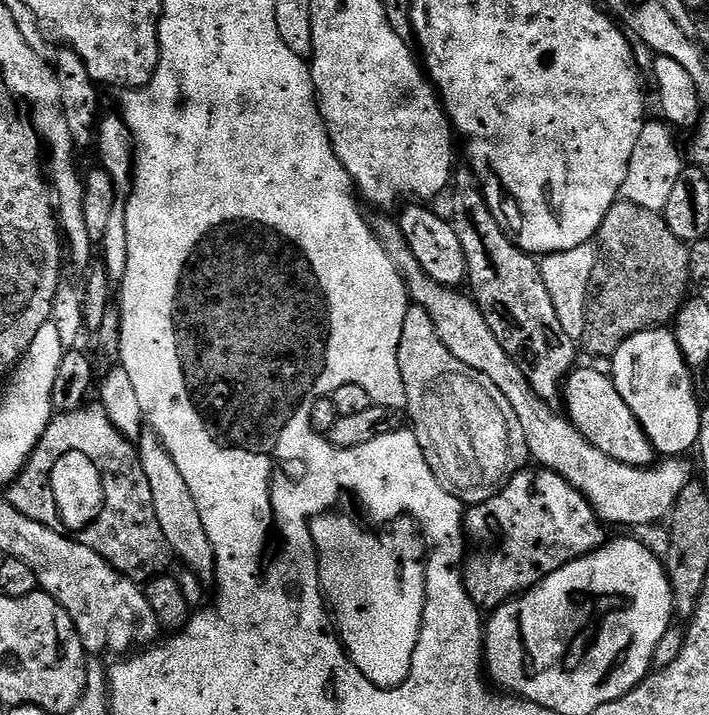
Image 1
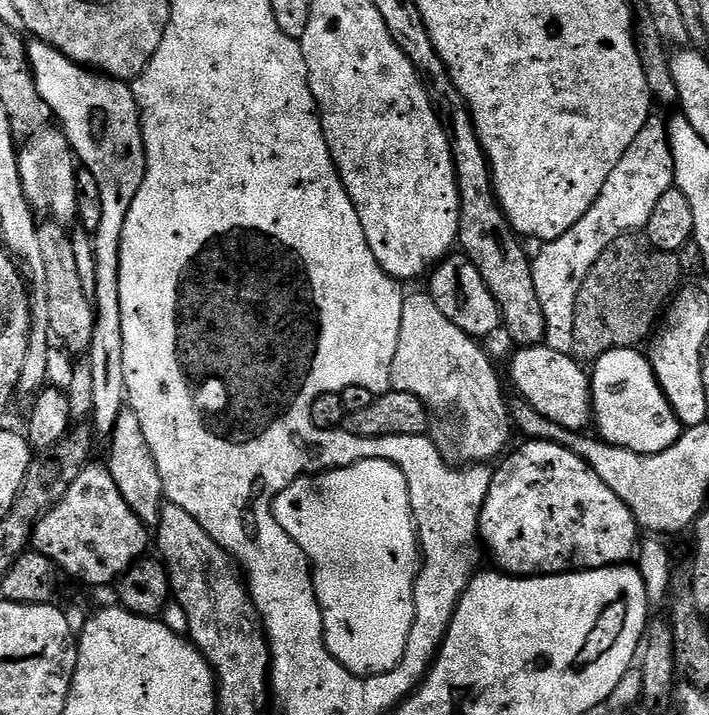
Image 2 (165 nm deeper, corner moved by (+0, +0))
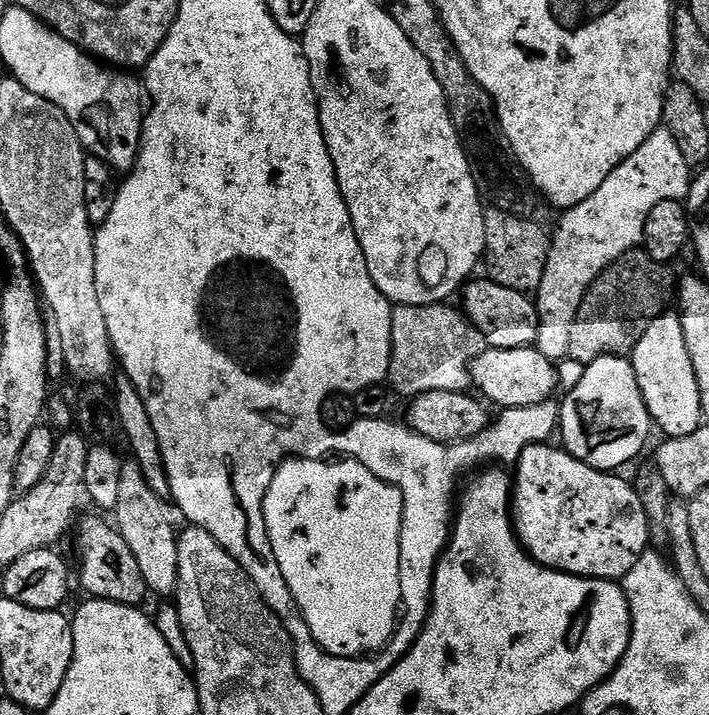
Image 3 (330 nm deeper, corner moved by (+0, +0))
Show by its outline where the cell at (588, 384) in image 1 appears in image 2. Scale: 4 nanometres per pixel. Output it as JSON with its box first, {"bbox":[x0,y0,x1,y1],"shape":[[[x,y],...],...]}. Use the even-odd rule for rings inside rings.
{"bbox":[512,344,593,433],"shape":[[[534,344],[520,346],[512,356],[512,382],[521,392],[523,403],[529,404],[538,414],[550,422],[568,428],[574,433],[593,423],[592,385],[587,371],[583,372],[581,361],[545,346]]]}

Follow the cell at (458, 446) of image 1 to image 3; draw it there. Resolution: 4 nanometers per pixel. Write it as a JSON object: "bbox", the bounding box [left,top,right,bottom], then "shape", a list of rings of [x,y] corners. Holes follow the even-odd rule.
{"bbox":[388,303,482,394],"shape":[[[447,303],[442,304],[427,304],[419,308],[418,306],[406,306],[401,304],[393,307],[392,310],[392,357],[390,358],[390,366],[388,367],[390,373],[390,384],[397,393],[408,392],[407,394],[419,394],[422,392],[429,392],[435,388],[454,388],[457,390],[464,390],[469,387],[470,384],[470,362],[475,360],[482,351],[482,341],[480,338],[480,331],[474,327],[464,315],[463,311],[457,310],[456,312]]]}

